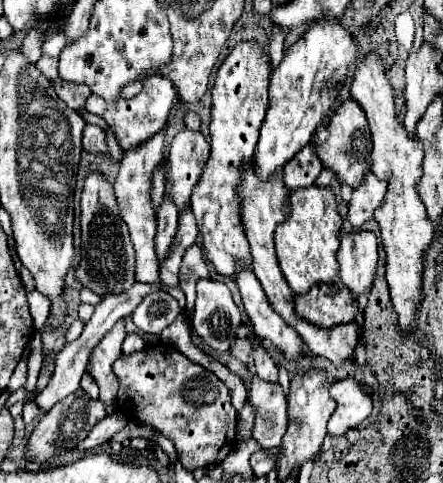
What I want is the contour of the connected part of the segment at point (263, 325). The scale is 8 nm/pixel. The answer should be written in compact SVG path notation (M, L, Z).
M238 263L236 267L236 283L242 295L244 309L254 325L254 333L262 341L270 341L278 349L286 353L288 359L298 357L302 353L302 339L300 335L270 307L262 285L258 283L252 267Z

